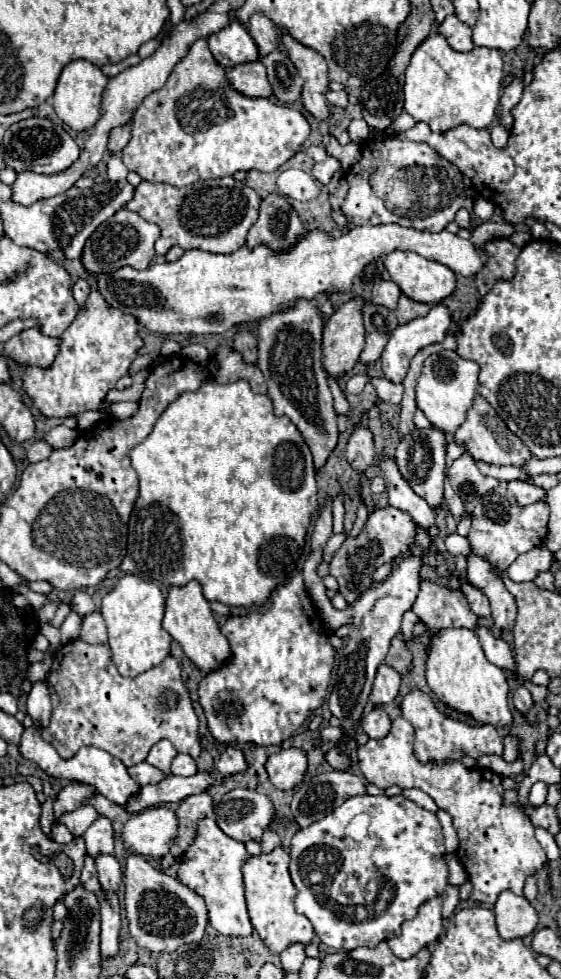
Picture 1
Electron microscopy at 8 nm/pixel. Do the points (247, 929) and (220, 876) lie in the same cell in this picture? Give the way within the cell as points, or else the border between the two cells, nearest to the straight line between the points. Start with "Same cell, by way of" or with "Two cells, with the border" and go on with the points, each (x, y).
Same cell, by way of (246, 927)

